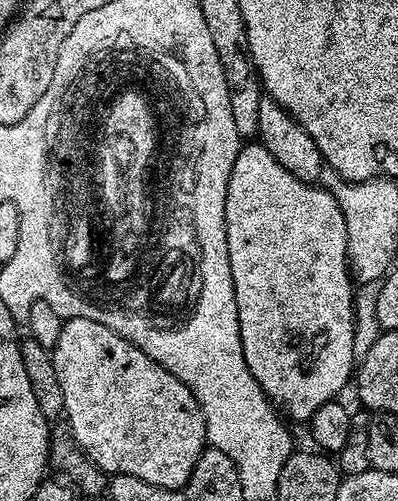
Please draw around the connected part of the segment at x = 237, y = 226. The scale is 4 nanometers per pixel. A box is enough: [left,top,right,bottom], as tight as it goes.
[225,141,355,421]

